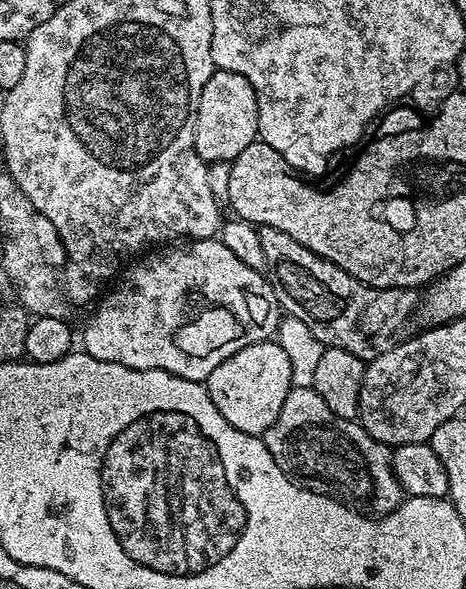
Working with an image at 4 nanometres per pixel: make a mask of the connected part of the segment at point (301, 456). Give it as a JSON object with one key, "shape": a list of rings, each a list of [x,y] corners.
{"shape":[[[312,386],[290,388],[275,424],[265,430],[263,441],[275,464],[290,478],[312,484],[338,500],[358,507],[370,506],[373,512],[382,509],[381,502],[396,508],[403,500],[401,485],[393,475],[390,447],[376,442],[360,424],[346,424],[336,418]]]}

